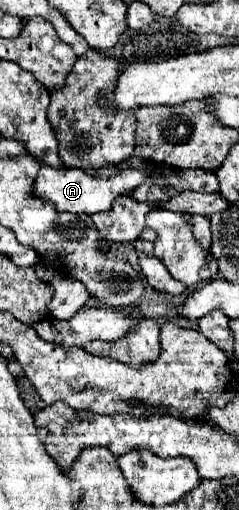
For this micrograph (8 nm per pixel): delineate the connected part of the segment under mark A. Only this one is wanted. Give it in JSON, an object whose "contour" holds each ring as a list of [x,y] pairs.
{"contour":[[[42,166],[34,186],[32,186],[32,196],[52,202],[56,206],[58,212],[72,212],[72,214],[94,214],[94,212],[104,212],[112,206],[112,200],[116,196],[128,196],[132,192],[132,188],[136,188],[142,182],[152,180],[150,176],[146,176],[140,170],[134,168],[126,168],[124,172],[120,172],[118,176],[112,176],[108,180],[102,178],[94,178],[90,174],[86,174],[84,170],[74,170],[74,168],[66,168],[66,170],[54,170],[48,166]]]}

